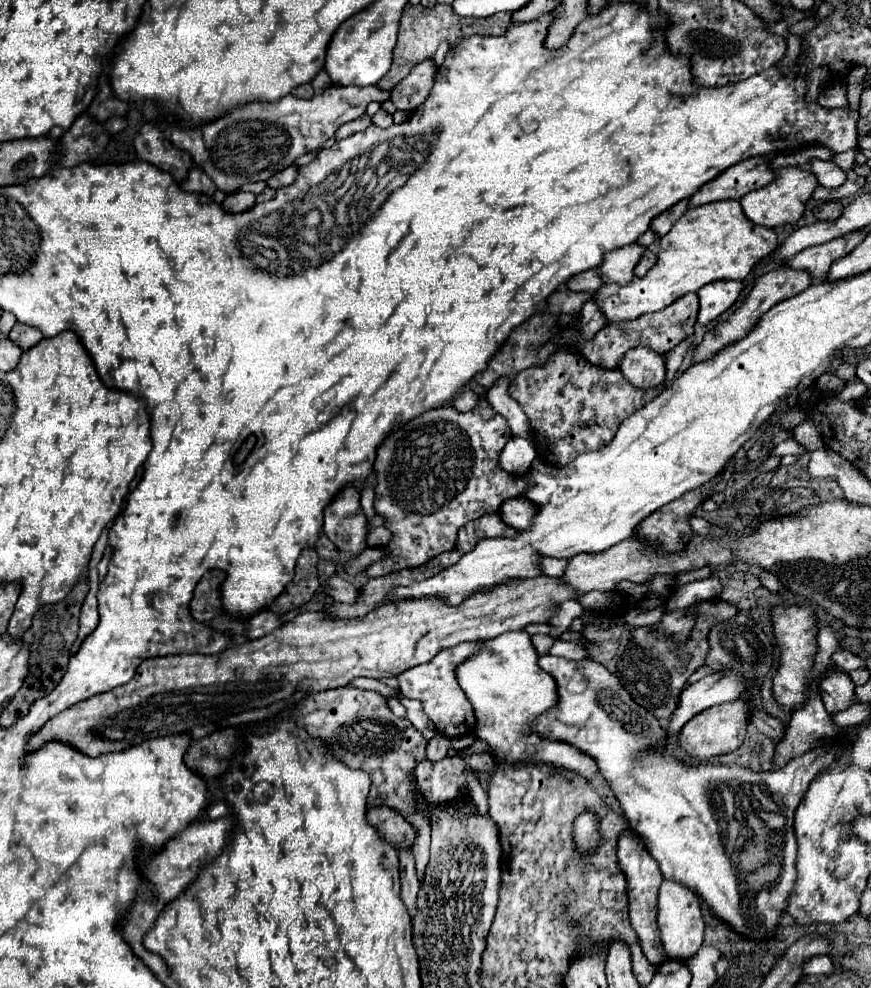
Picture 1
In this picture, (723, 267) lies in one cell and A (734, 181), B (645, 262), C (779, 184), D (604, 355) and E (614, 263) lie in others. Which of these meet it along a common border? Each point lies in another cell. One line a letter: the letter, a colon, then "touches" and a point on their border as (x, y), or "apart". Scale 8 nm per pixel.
A: touches (715, 201)
B: touches (649, 270)
C: touches (753, 221)
D: touches (652, 311)
E: touches (618, 283)

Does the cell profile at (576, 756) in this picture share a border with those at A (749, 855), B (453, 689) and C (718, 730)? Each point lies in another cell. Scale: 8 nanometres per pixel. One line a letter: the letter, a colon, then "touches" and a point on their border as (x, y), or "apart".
A: touches (564, 742)
B: touches (463, 690)
C: apart

